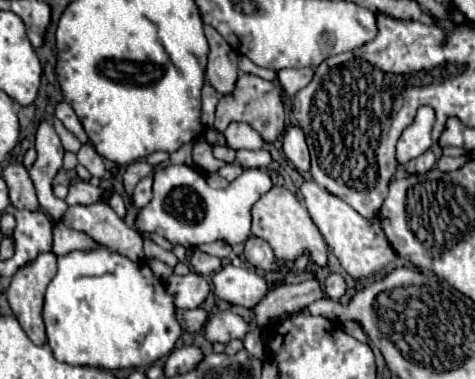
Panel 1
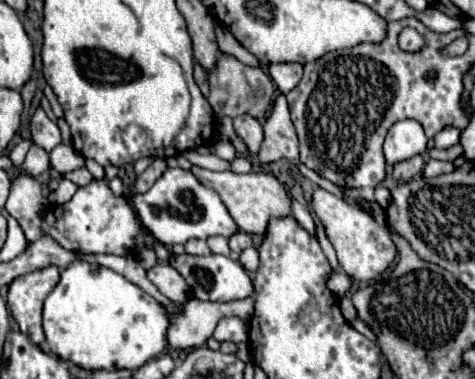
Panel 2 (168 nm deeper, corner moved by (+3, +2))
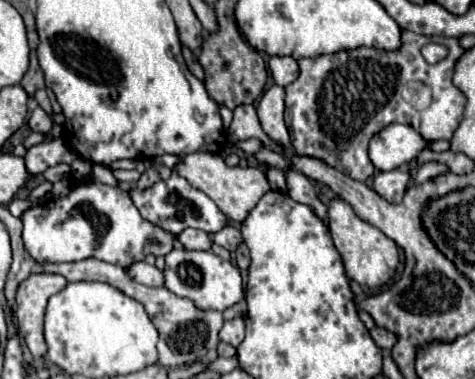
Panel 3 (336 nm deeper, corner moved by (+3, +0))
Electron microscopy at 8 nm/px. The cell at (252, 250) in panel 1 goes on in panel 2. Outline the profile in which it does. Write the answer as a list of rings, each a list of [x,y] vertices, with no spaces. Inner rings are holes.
[[[236,231],[234,235],[230,235],[228,245],[230,245],[230,249],[232,249],[234,253],[240,253],[240,251],[244,251],[246,247],[252,245],[252,237],[250,237],[248,233],[244,233],[244,231]]]

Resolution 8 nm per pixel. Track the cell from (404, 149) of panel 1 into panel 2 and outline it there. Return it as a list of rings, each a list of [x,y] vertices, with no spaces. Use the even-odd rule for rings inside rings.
[[[404,119],[390,127],[384,139],[384,159],[388,165],[396,165],[414,155],[424,153],[428,147],[428,137],[418,121]]]

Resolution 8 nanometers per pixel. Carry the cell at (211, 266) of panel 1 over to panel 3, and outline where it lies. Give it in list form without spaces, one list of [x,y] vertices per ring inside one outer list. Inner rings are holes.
[[[184,229],[178,235],[178,241],[184,245],[184,249],[200,249],[200,251],[210,249],[210,235],[200,229]]]

